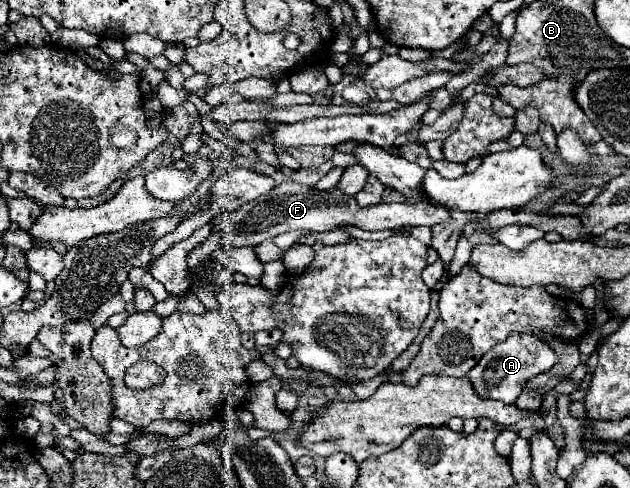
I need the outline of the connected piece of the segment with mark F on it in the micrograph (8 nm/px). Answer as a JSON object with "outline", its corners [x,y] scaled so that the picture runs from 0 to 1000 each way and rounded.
{"outline":[[[454,371],[438,379],[432,391],[413,400],[400,416],[390,416],[384,428],[368,436],[352,436],[333,453],[337,469],[349,469],[349,506],[352,510],[378,510],[378,506],[406,506],[419,490],[438,486],[454,473],[530,473],[543,465],[568,465],[578,473],[603,473],[603,469],[632,469],[641,461],[679,461],[702,457],[714,449],[711,428],[686,424],[676,416],[600,416],[597,424],[565,424],[562,404],[546,400],[540,387],[505,391],[502,383],[476,379],[470,371]]]}

